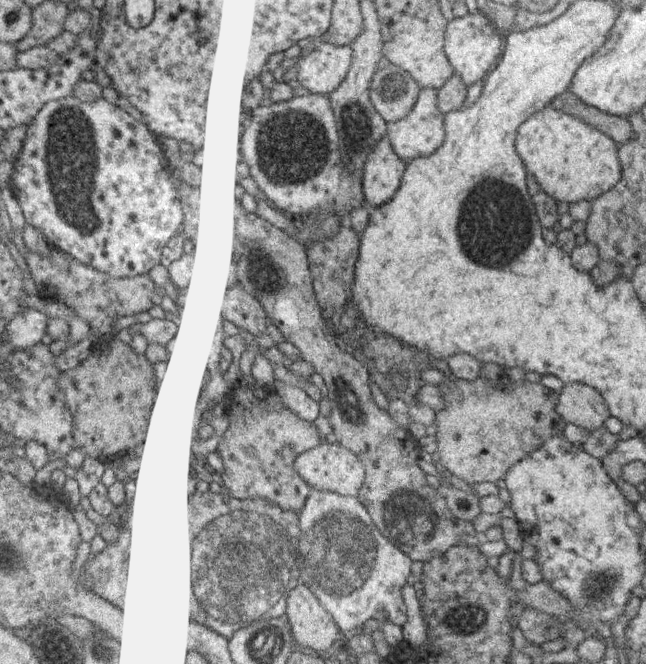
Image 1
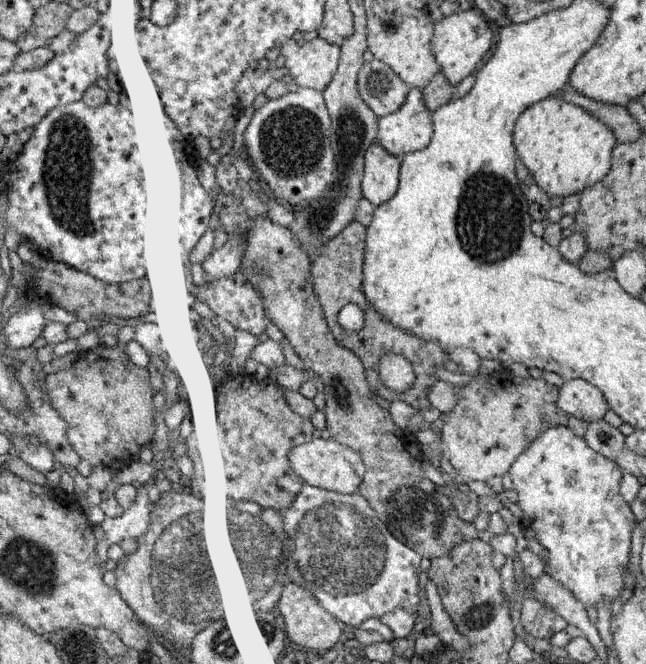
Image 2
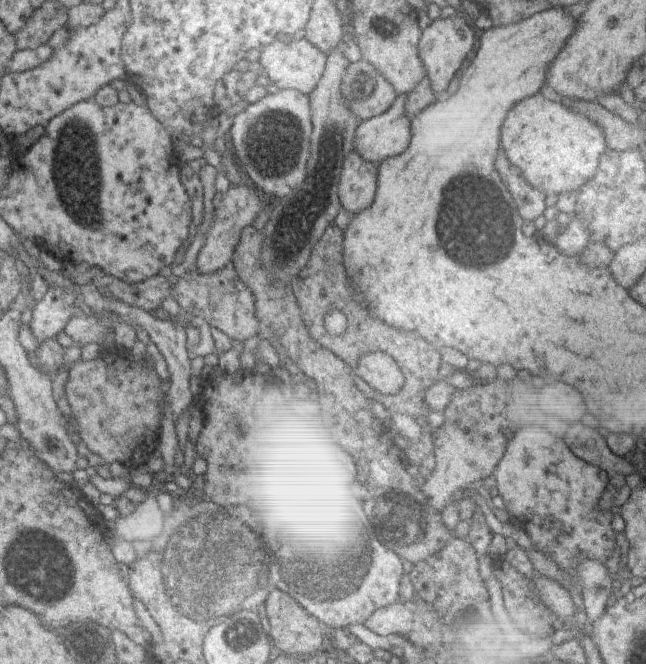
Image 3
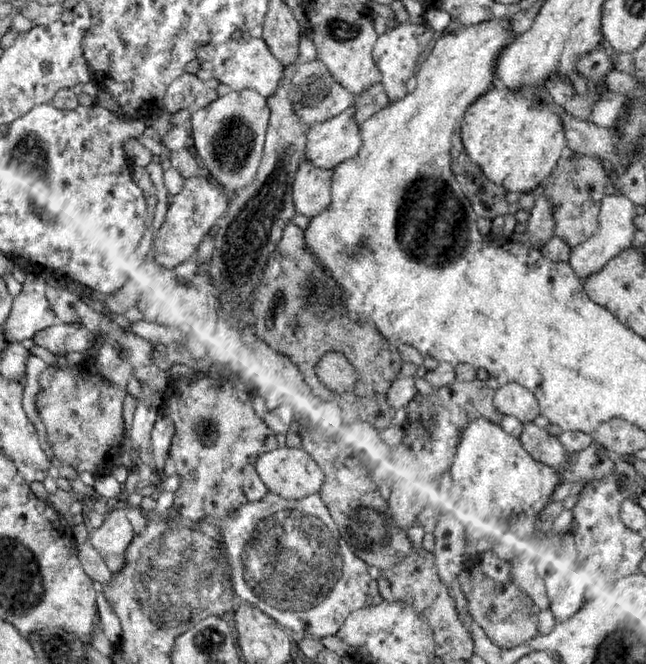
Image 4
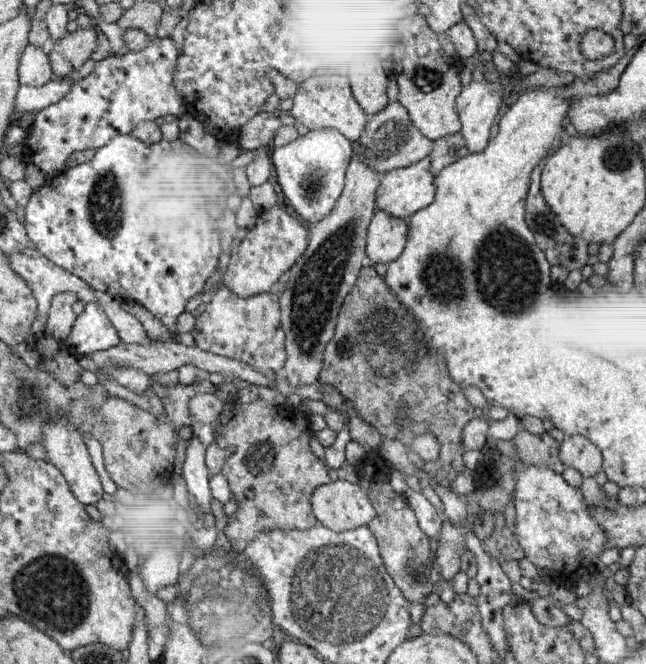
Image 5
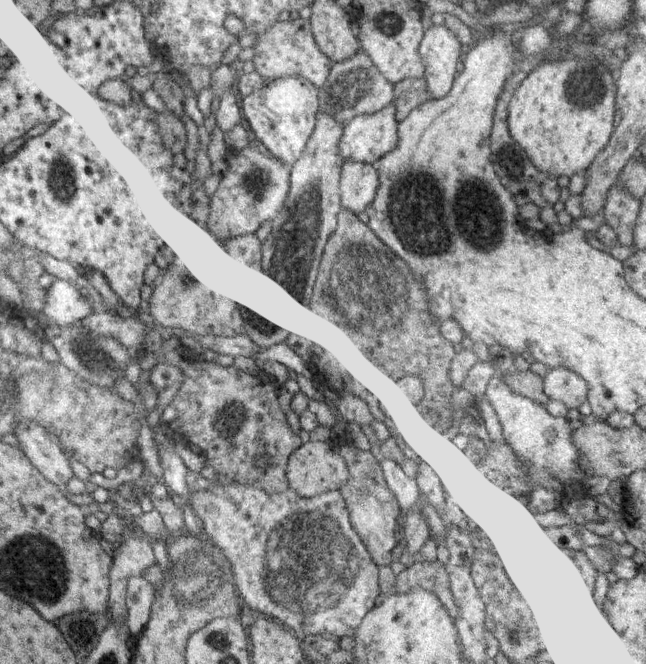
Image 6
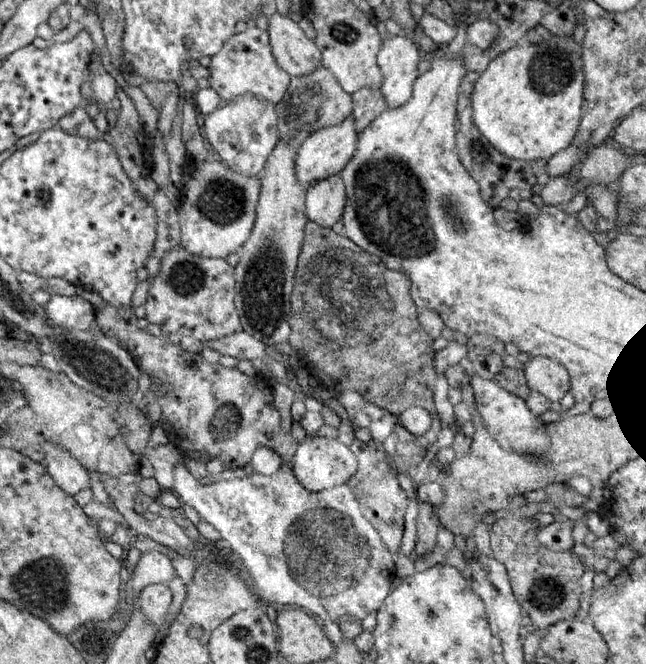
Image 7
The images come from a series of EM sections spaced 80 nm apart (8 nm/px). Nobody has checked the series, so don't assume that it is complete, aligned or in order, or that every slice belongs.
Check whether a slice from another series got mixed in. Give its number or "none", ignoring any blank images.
none

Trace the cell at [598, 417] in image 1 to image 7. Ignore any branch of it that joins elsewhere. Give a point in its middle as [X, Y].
[543, 375]

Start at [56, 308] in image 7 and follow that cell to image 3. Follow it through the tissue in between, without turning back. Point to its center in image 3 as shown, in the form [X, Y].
[49, 317]

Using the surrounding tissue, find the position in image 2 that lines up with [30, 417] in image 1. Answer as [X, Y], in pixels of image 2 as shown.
[27, 421]

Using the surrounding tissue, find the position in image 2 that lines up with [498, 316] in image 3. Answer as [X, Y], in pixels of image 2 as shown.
[512, 314]

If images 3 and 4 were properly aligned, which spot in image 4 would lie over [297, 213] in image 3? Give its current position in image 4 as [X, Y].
[254, 215]

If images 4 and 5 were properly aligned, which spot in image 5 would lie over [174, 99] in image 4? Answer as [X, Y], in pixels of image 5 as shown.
[258, 136]

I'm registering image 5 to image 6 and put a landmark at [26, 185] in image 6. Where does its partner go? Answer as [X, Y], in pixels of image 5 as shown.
[65, 211]

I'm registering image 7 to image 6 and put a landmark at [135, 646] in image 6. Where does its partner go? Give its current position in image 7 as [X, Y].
[157, 653]

